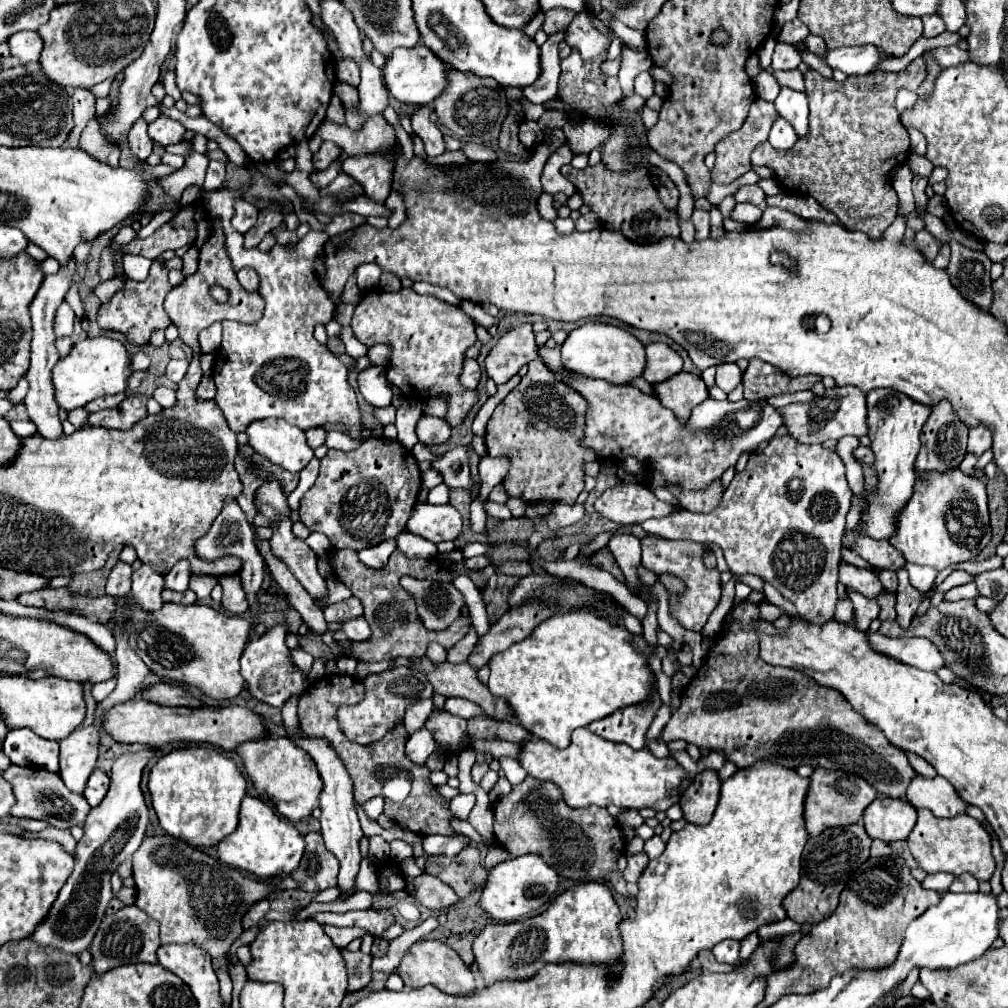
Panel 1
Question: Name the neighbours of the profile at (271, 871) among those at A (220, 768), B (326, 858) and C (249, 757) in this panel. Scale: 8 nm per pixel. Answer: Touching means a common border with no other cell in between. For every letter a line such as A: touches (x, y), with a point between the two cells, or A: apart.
A: touches (236, 821)
B: touches (301, 857)
C: touches (276, 811)

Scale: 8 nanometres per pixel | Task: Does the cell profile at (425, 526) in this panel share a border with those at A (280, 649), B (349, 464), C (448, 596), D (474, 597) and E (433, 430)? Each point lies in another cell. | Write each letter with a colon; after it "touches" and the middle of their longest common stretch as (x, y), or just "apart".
A: apart
B: touches (410, 516)
C: apart
D: apart
E: apart

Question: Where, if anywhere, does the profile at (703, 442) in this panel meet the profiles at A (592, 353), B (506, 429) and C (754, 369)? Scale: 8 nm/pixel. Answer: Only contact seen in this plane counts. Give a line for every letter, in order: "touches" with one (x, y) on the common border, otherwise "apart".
A: touches (597, 378)
B: touches (585, 420)
C: touches (755, 400)

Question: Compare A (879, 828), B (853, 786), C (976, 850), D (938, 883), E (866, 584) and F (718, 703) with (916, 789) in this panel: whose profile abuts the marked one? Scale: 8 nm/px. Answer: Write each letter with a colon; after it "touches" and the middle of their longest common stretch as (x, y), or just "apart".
A: touches (911, 803)
B: apart
C: touches (940, 816)
D: apart
E: apart
F: touches (909, 784)

